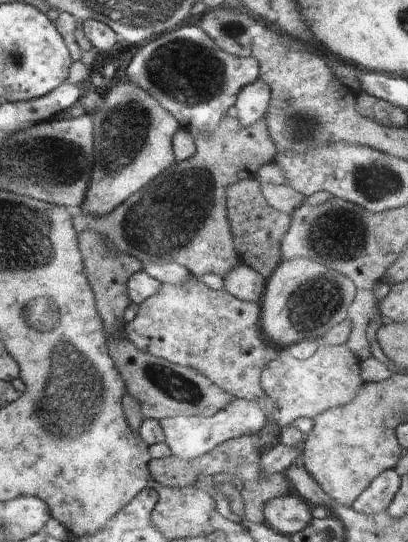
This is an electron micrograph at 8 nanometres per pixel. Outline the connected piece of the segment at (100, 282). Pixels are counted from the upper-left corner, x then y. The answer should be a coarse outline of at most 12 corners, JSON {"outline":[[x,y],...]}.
{"outline":[[94,233],[80,239],[84,273],[106,331],[125,325],[126,281],[142,263],[106,257]]}

